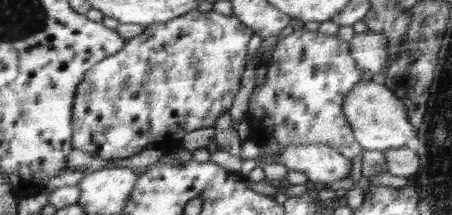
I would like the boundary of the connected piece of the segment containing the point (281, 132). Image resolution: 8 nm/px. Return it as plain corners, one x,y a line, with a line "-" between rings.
288,30
281,35
273,50
268,53
265,67
267,73
264,81
261,85
255,85
248,104
254,135
250,135
247,141
255,139
263,144
271,140
283,146
322,144
333,147
349,159
354,159
355,155
361,153
361,145
356,141
355,132
343,109
344,97
351,93
355,85
360,83
359,79
363,77
363,71
349,55
347,41
338,39
337,36
328,36
319,30

